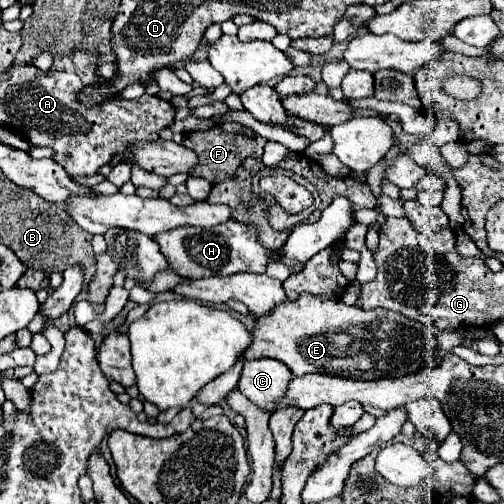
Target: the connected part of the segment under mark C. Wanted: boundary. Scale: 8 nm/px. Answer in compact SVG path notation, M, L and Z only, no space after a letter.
M272 359L244 361L238 389L258 407L274 413L274 401L284 393L292 371Z

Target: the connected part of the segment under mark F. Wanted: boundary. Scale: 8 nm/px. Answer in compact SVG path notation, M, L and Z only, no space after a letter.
M220 123L208 131L186 133L182 139L182 145L198 155L198 167L194 167L194 173L190 173L190 175L202 177L214 185L226 177L232 177L236 173L238 165L246 157L262 157L262 149L266 145L266 139L256 135L252 129L248 129L240 123Z

